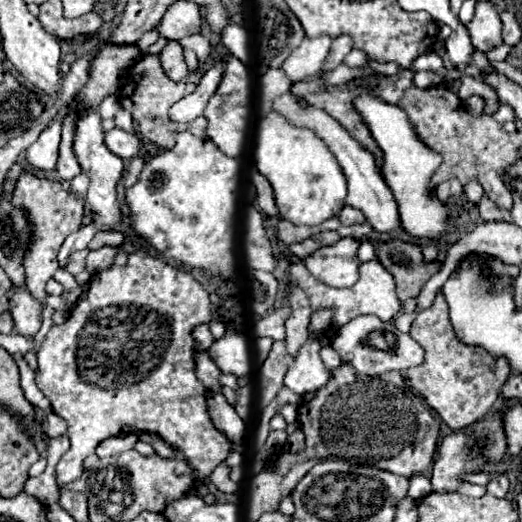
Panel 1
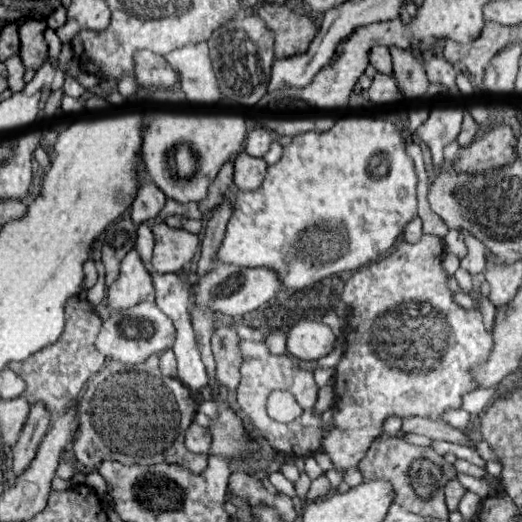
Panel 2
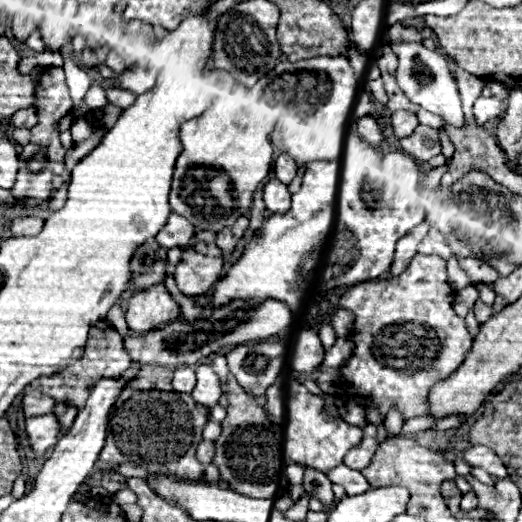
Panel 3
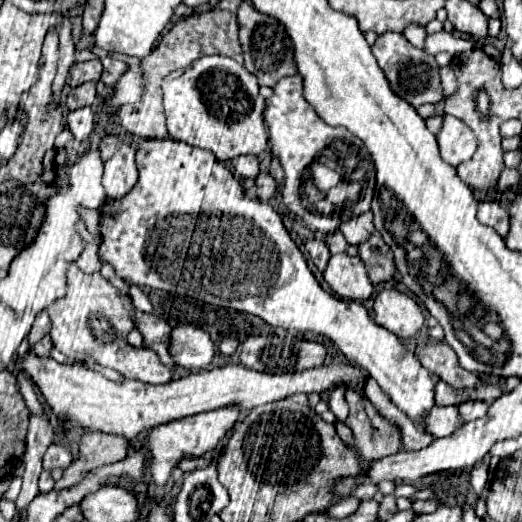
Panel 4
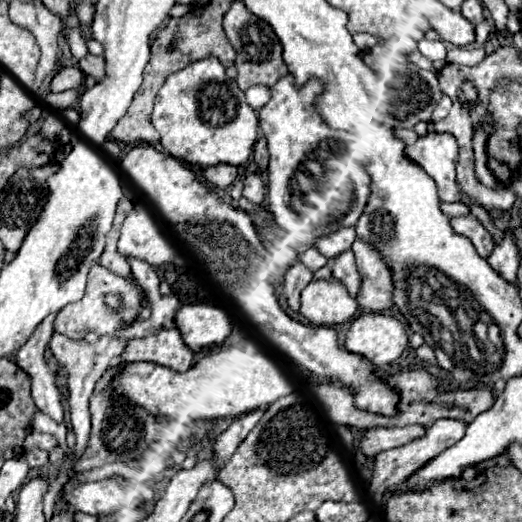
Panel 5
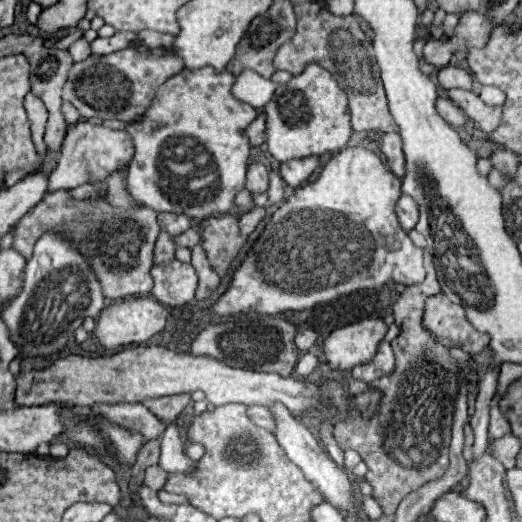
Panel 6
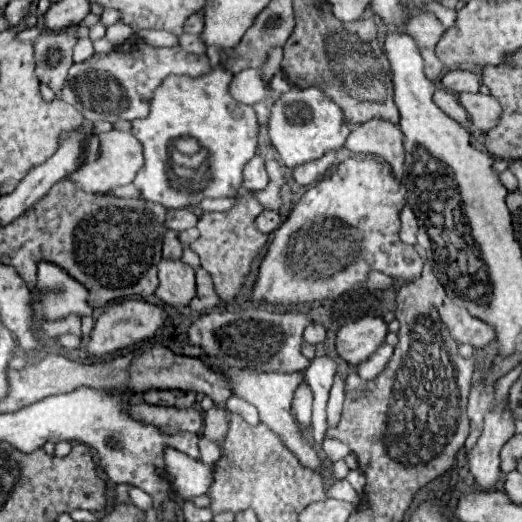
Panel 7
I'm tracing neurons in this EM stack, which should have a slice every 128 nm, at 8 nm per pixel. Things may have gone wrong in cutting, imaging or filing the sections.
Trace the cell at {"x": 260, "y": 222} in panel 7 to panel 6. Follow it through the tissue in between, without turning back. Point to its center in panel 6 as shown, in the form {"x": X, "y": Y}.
{"x": 248, "y": 223}

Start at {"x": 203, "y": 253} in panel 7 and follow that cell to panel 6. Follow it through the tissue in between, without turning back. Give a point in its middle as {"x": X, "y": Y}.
{"x": 221, "y": 239}

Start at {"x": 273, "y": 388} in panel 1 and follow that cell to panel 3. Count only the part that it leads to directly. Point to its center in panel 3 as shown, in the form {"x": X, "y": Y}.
{"x": 255, "y": 363}

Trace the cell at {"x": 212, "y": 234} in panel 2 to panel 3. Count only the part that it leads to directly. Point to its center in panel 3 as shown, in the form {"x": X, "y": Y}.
{"x": 258, "y": 214}

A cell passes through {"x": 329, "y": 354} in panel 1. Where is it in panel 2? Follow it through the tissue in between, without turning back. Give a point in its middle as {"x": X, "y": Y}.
{"x": 168, "y": 363}

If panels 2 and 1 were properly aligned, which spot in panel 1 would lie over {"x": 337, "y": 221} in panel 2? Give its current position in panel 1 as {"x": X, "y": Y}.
{"x": 210, "y": 236}

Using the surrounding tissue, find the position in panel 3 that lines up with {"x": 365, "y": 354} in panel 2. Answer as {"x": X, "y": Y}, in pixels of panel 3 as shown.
{"x": 357, "y": 365}

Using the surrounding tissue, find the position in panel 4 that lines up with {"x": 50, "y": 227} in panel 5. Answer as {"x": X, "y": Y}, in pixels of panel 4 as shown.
{"x": 34, "y": 243}

